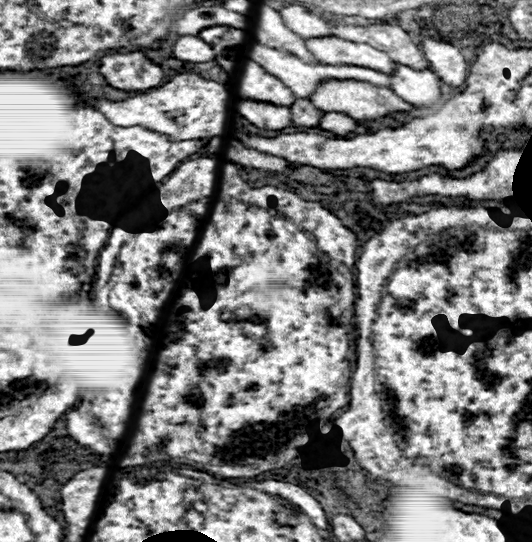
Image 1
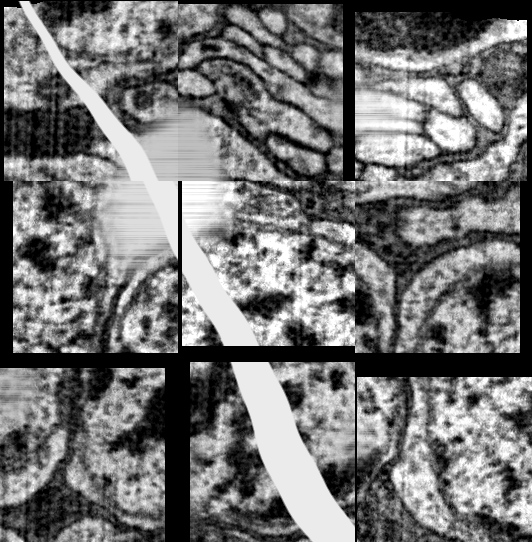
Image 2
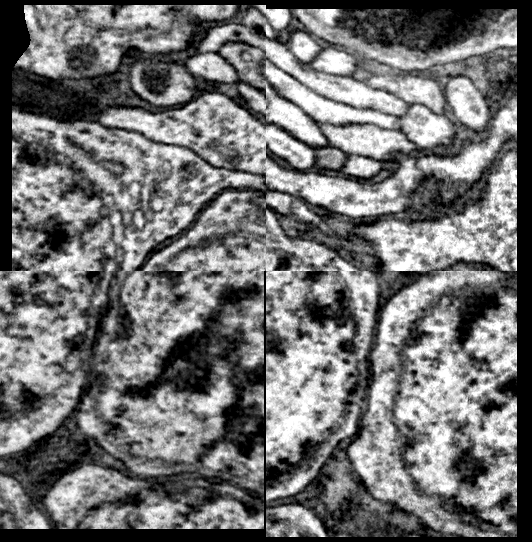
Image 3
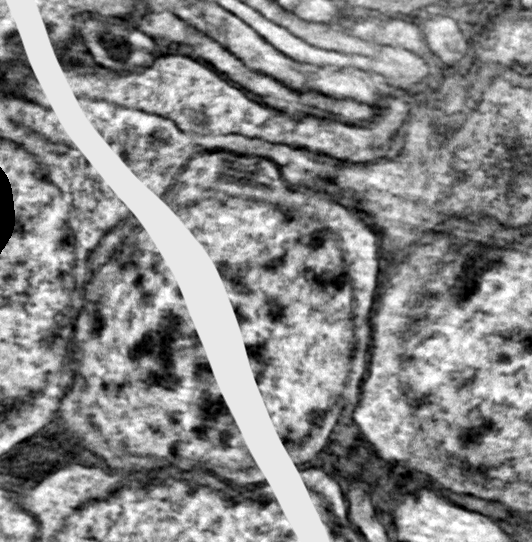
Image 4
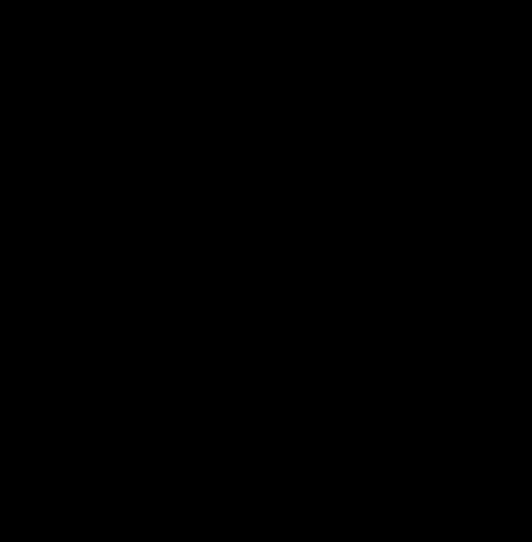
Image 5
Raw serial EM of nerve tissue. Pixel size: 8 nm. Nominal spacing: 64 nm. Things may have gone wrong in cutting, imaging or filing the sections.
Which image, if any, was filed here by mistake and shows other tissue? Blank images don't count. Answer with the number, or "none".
none

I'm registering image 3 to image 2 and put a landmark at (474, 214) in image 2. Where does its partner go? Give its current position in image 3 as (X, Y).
(461, 239)

